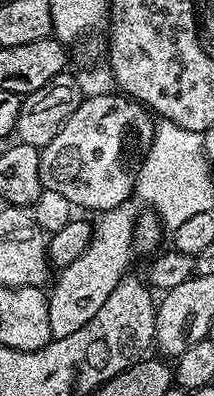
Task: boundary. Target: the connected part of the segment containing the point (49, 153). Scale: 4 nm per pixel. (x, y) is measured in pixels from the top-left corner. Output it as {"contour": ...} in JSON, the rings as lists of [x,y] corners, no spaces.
{"contour":[[[123,93],[81,98],[78,109],[70,113],[70,121],[62,125],[58,137],[54,137],[50,145],[40,148],[40,172],[44,189],[62,193],[62,197],[66,197],[66,201],[70,201],[73,208],[85,207],[88,211],[96,211],[95,213],[112,211],[115,207],[127,204],[128,198],[131,200],[136,190],[138,160],[151,143],[153,130],[154,119],[148,108]]]}

